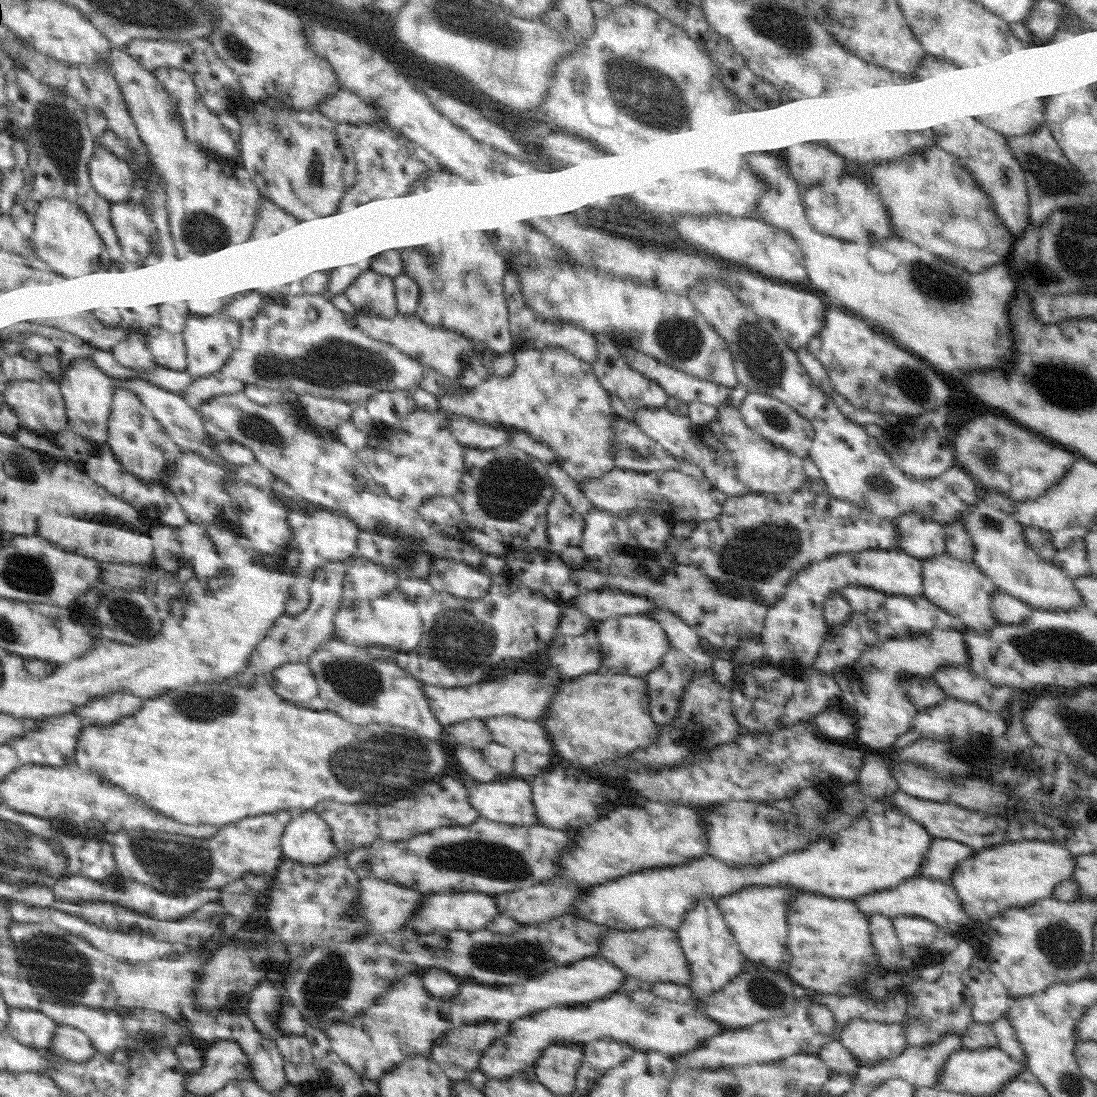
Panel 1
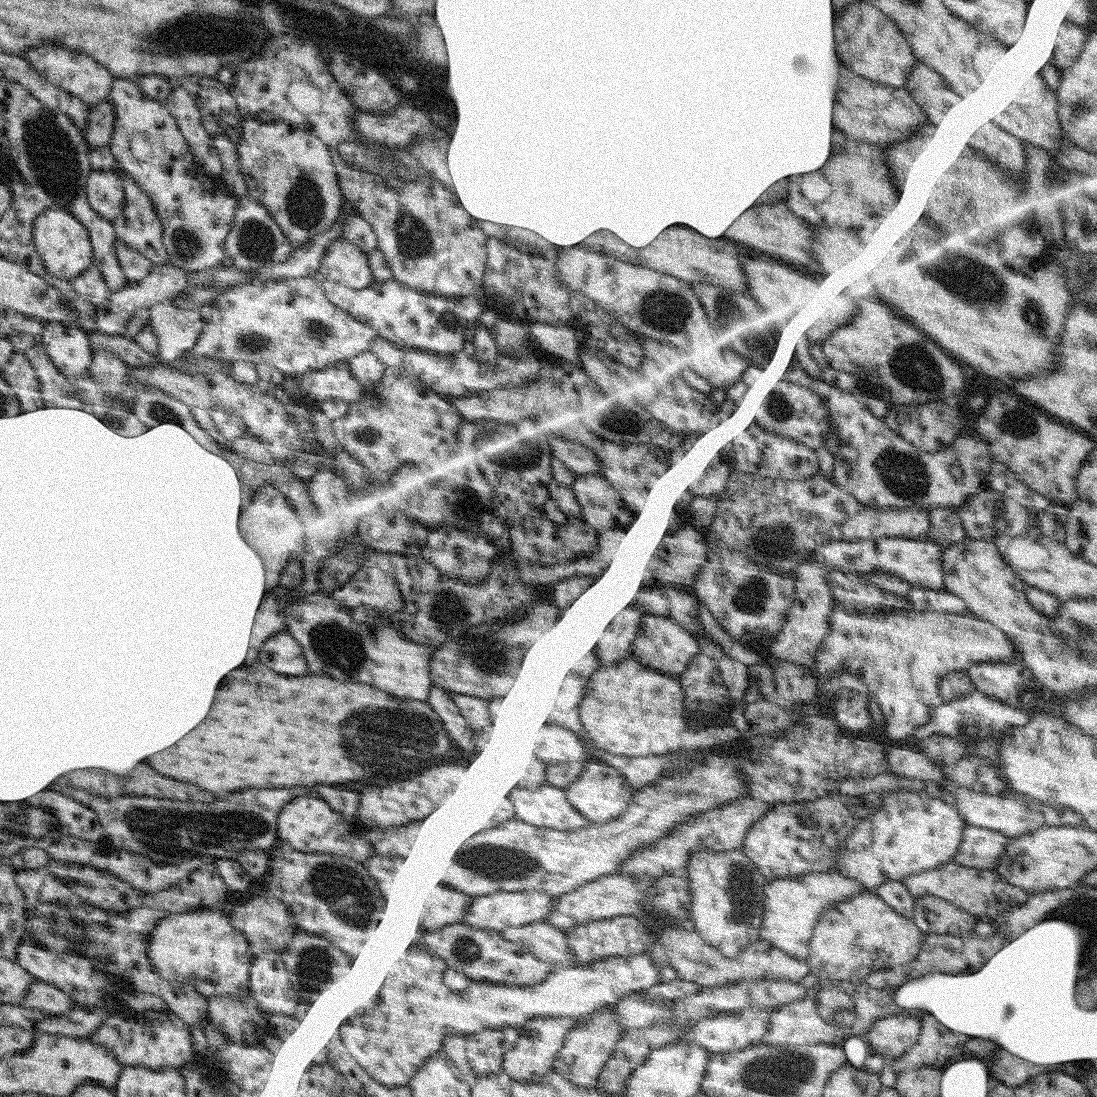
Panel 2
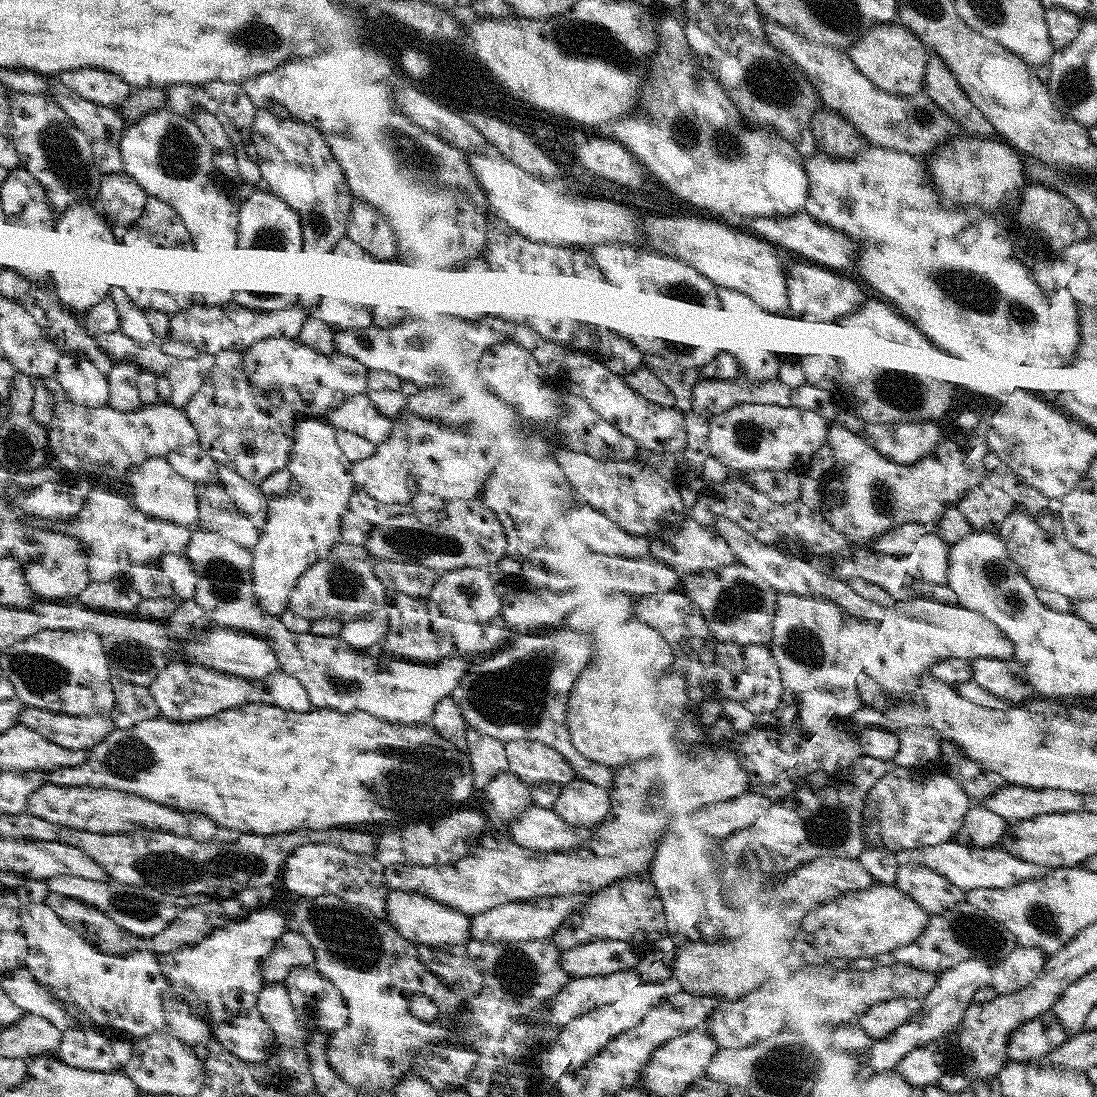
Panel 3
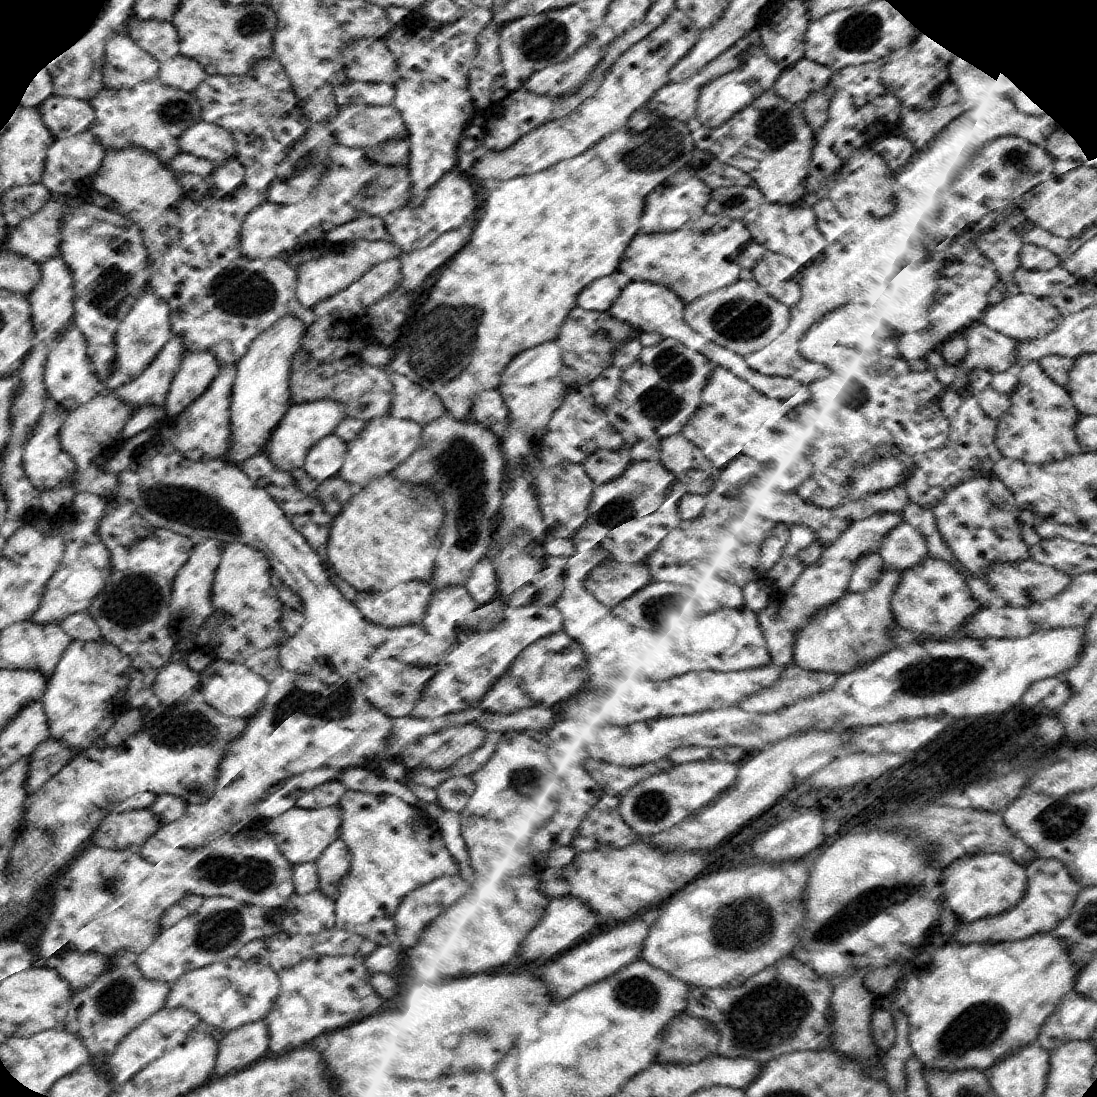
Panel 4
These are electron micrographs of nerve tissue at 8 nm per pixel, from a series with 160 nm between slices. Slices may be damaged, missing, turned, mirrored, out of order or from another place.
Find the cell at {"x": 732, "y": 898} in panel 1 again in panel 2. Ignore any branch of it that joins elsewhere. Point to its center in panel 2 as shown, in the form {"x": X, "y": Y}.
{"x": 793, "y": 905}

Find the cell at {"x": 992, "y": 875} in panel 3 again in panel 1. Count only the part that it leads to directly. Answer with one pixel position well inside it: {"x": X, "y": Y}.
{"x": 920, "y": 897}

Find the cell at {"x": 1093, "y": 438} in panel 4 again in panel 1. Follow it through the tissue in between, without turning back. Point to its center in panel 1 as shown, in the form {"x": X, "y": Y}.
{"x": 112, "y": 178}

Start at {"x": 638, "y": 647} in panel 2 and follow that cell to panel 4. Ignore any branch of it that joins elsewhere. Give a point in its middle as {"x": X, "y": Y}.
{"x": 407, "y": 603}

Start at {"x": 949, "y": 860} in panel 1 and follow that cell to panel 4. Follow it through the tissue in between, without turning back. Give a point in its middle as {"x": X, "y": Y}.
{"x": 28, "y": 729}

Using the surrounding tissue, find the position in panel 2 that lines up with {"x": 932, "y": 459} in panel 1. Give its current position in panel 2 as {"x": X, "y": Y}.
{"x": 936, "y": 442}

